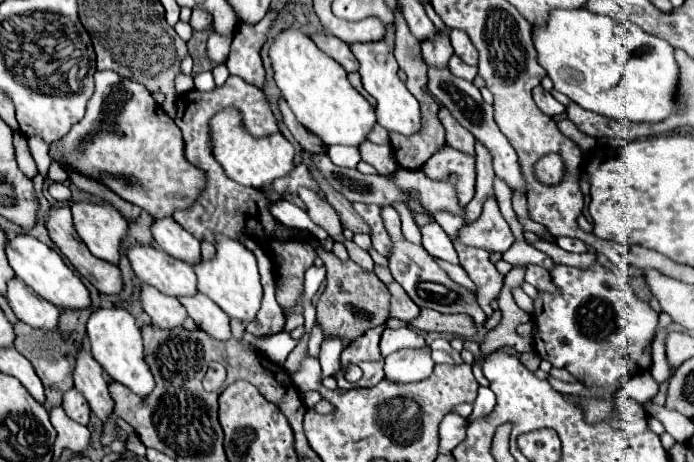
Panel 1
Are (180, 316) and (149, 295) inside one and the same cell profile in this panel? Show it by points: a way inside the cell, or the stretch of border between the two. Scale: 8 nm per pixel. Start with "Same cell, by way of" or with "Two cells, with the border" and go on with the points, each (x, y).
Same cell, by way of (164, 311)

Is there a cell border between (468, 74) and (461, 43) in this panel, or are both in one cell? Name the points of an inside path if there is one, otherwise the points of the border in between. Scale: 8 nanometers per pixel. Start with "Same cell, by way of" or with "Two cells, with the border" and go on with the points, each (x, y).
Two cells, with the border (454, 54), (457, 54), (466, 64), (469, 64), (470, 66), (476, 68)

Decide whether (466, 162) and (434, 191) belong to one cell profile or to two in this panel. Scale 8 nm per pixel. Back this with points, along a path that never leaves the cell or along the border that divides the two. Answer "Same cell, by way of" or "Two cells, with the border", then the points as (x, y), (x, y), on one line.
Two cells, with the border (422, 169), (424, 174), (428, 175), (428, 178), (437, 181), (444, 181), (451, 174), (456, 174), (458, 176), (456, 196), (460, 206)

